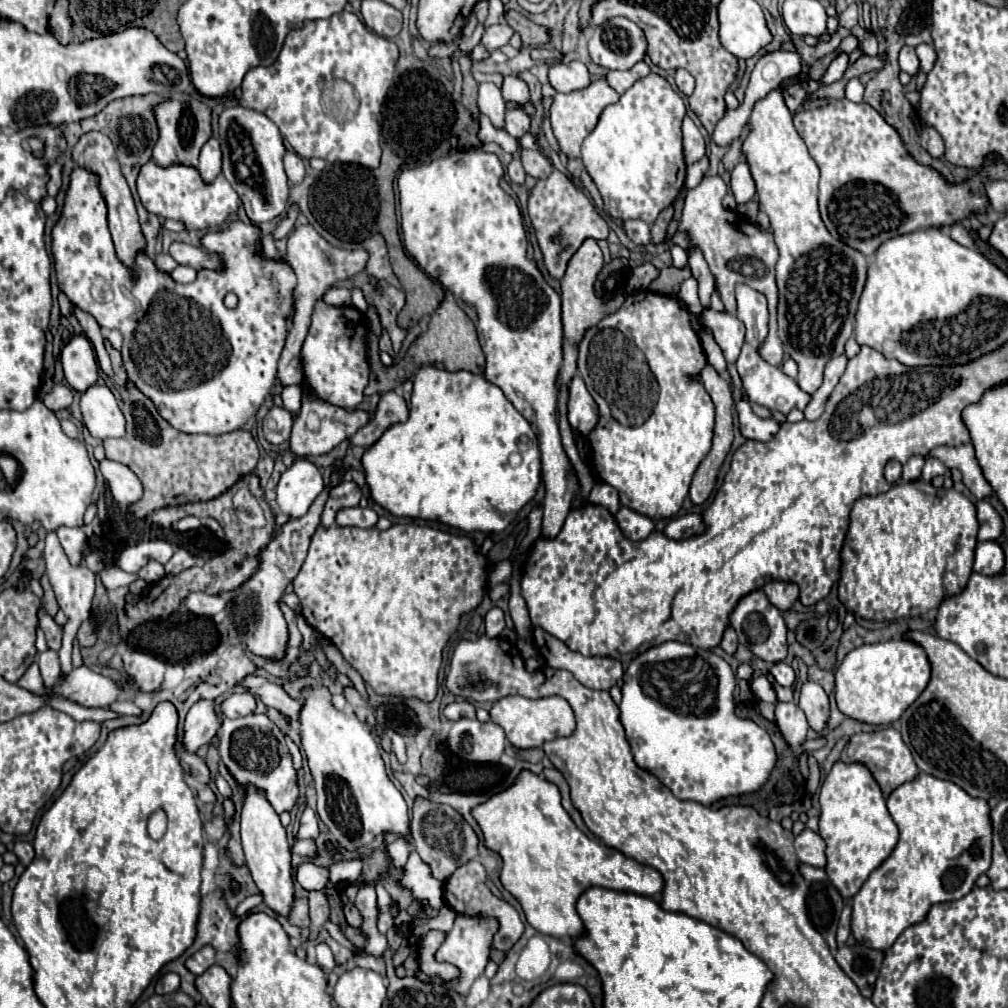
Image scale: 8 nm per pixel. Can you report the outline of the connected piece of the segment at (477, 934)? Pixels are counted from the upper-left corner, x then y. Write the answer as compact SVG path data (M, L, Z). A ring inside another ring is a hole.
M456 915L454 927L448 933L446 941L442 943L442 947L438 949L436 959L438 961L448 961L448 963L456 965L462 971L460 981L452 981L450 983L460 995L466 995L468 989L470 989L470 985L474 983L474 979L484 973L484 967L490 961L492 939L494 939L496 931L498 931L498 921L494 917L484 917L484 915Z

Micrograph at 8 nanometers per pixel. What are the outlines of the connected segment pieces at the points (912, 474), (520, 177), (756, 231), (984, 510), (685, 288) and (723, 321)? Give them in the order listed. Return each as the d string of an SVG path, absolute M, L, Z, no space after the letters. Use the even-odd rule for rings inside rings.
M920 455L910 457L908 463L904 465L902 479L904 479L904 481L914 481L914 479L918 479L920 473L922 473L922 467L924 467L924 457L920 457Z
M512 159L512 161L510 161L510 165L508 165L508 177L510 177L514 183L524 183L526 173L524 173L524 169L522 169L520 159Z
M714 175L704 177L694 189L686 193L682 217L678 221L678 229L672 237L674 245L680 245L686 253L690 247L696 247L702 251L710 273L714 275L714 285L718 293L722 293L722 303L726 311L736 311L736 299L734 299L734 287L736 283L744 283L768 299L768 311L770 311L770 323L768 323L768 335L764 343L758 347L758 353L764 361L770 365L782 365L782 343L776 335L776 303L778 303L778 289L774 283L774 267L778 261L778 249L774 243L774 235L768 229L760 229L756 223L750 221L738 221L734 211L728 211L722 207L722 197L726 195L728 187L726 183Z
M976 501L976 511L980 509L980 541L994 541L1002 533L1002 519L998 511L988 501Z
M694 277L682 281L678 299L688 307L688 311L690 311L692 315L696 315L696 317L702 315L702 305L700 305L700 301L698 301L698 283L696 283Z
M708 309L706 315L702 315L702 323L714 331L714 337L718 339L718 345L724 351L724 357L728 363L736 363L740 349L744 345L744 323L738 321L734 315L718 313Z

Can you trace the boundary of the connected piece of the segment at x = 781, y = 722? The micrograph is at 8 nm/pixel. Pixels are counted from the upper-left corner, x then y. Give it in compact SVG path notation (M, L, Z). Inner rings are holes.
M776 703L774 713L776 713L776 725L778 725L780 733L784 735L786 743L792 749L798 749L804 743L806 731L808 731L804 711L792 703Z

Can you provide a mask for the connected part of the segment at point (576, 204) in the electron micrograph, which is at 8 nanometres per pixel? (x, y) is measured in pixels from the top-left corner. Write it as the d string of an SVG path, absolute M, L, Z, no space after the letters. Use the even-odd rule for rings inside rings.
M556 167L552 169L552 173L546 179L538 179L536 185L532 187L530 197L528 197L528 213L530 213L530 221L534 225L534 231L536 231L538 245L544 253L546 269L556 279L562 279L570 257L578 251L578 247L586 239L600 241L600 239L608 237L608 223L598 215L590 197L584 195Z

